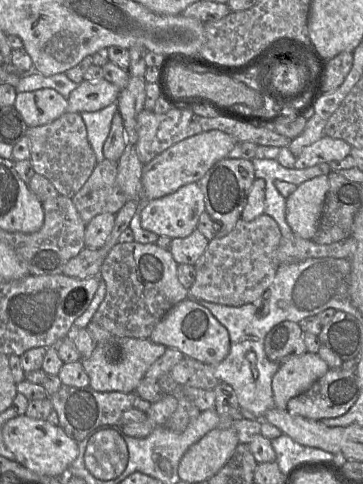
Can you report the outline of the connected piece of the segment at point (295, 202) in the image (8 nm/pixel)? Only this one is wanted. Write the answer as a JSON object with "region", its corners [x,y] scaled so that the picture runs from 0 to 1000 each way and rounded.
{"region":[[[884,362],[821,382],[788,409],[788,457],[810,483],[840,496],[860,496],[904,393],[904,364]]]}

